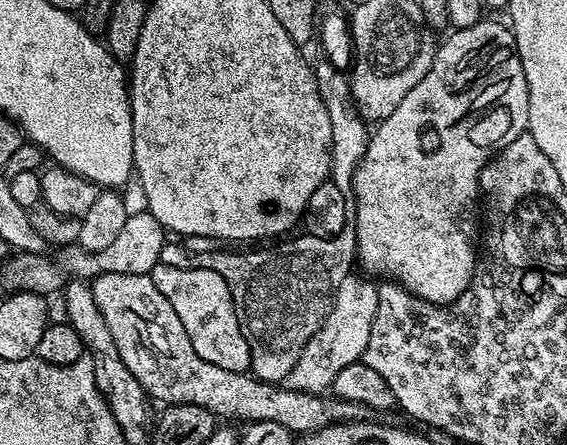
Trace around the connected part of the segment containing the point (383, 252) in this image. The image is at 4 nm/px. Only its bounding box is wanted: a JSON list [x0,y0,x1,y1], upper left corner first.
[352,19,528,305]

